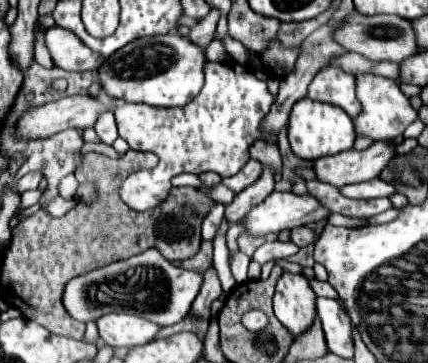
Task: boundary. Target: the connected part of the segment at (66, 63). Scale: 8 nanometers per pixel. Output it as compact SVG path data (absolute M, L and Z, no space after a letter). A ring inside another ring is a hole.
M53 26L45 32L45 42L51 60L57 68L87 72L87 70L97 70L103 64L103 58L91 48L87 48L71 30Z

